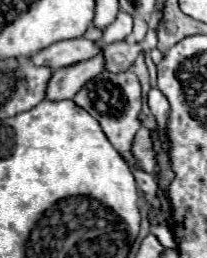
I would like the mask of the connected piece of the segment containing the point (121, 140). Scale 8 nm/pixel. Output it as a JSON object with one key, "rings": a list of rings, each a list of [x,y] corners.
{"rings":[[[102,70],[98,76],[94,76],[90,82],[86,82],[86,86],[82,86],[82,90],[74,96],[74,102],[78,106],[82,106],[86,112],[90,112],[102,126],[104,134],[108,136],[108,140],[112,142],[112,146],[120,152],[120,156],[124,158],[124,162],[130,166],[134,178],[136,178],[136,184],[138,188],[142,190],[142,194],[146,196],[148,202],[152,202],[154,194],[156,194],[156,180],[152,174],[144,172],[140,166],[138,166],[138,160],[134,158],[132,154],[132,144],[134,144],[134,136],[136,132],[140,130],[140,112],[142,112],[142,90],[140,90],[140,82],[138,82],[138,76],[132,72],[132,70],[126,70],[126,72],[108,72],[108,70]]]}

